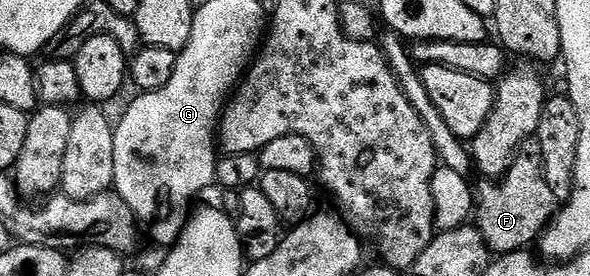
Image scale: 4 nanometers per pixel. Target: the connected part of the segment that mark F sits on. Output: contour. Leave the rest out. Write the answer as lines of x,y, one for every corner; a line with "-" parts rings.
528,140
519,147
511,169
503,175
498,183
499,191
496,194
487,194
477,202
477,229
490,248
492,255
502,256
505,254
517,254
528,249
527,245
534,243
539,235
546,230
552,218
557,213
557,203
553,192
547,183
547,175
543,173
543,150
538,141

